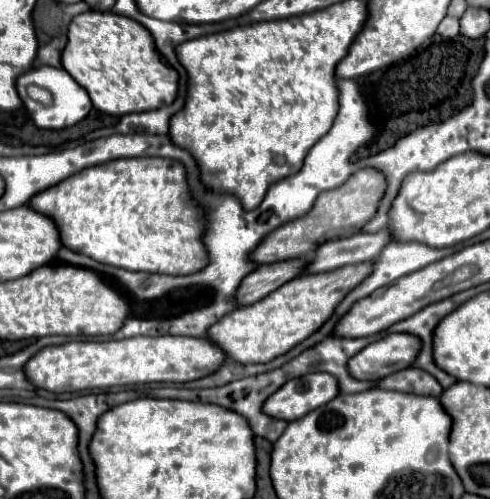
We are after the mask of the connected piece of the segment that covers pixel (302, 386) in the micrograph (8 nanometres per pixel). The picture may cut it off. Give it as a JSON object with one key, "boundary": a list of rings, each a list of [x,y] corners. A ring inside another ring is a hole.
{"boundary":[[[327,372],[305,374],[295,380],[289,380],[267,398],[263,412],[281,418],[281,420],[297,420],[307,412],[327,404],[339,394],[339,382],[335,376]]]}

